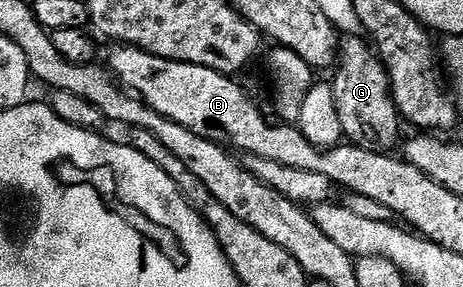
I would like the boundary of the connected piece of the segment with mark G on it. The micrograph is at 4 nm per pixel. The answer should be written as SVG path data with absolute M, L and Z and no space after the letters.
M361 35L341 37L338 59L332 75L334 80L332 79L330 89L336 106L336 114L340 118L343 137L351 144L371 148L379 154L393 149L390 147L394 143L395 145L399 143L400 117L390 89L390 76L381 60L372 51L371 45Z

